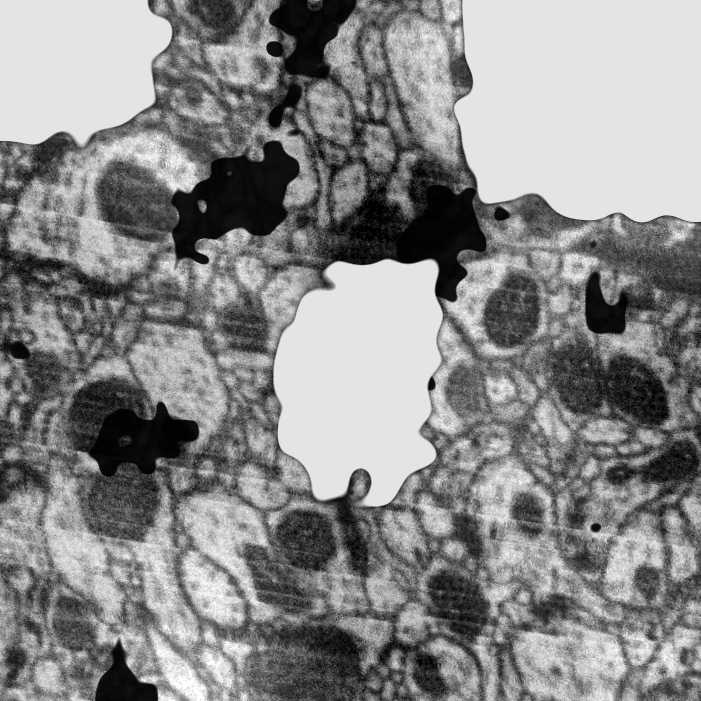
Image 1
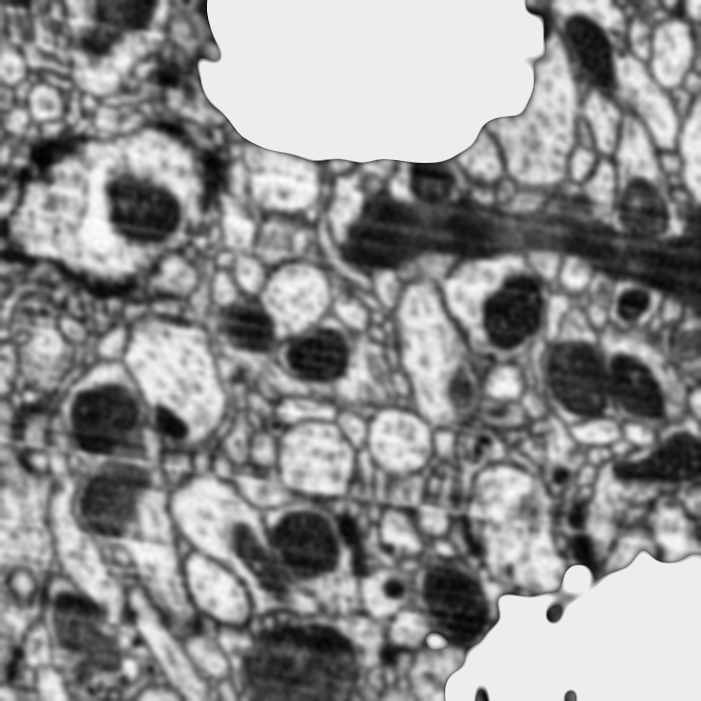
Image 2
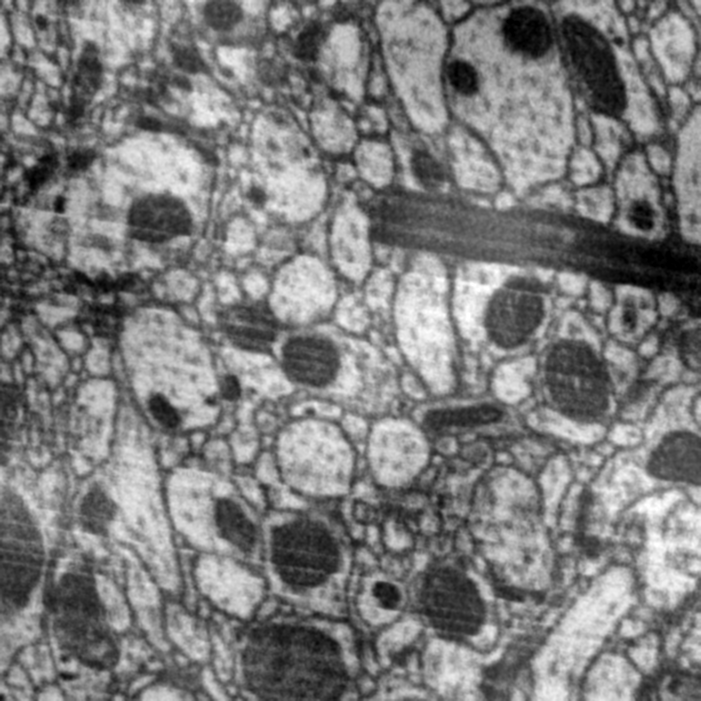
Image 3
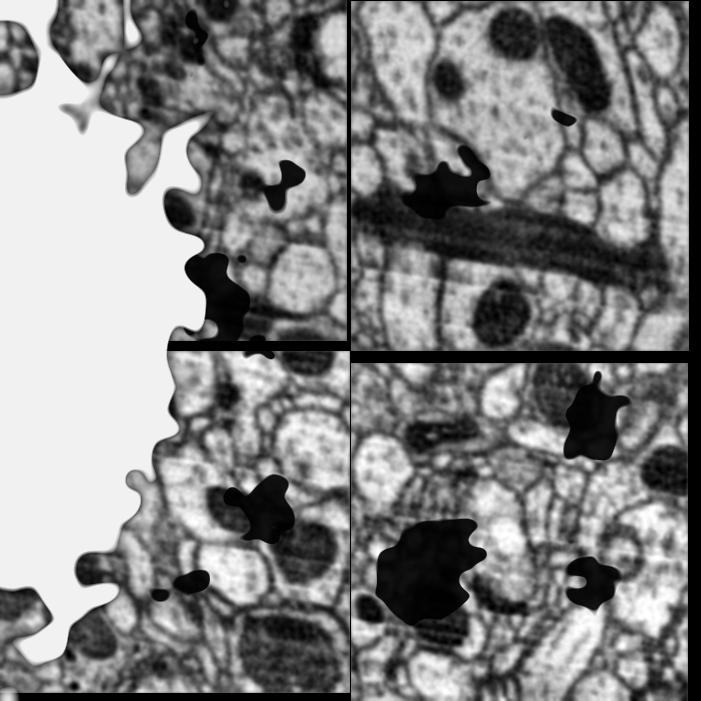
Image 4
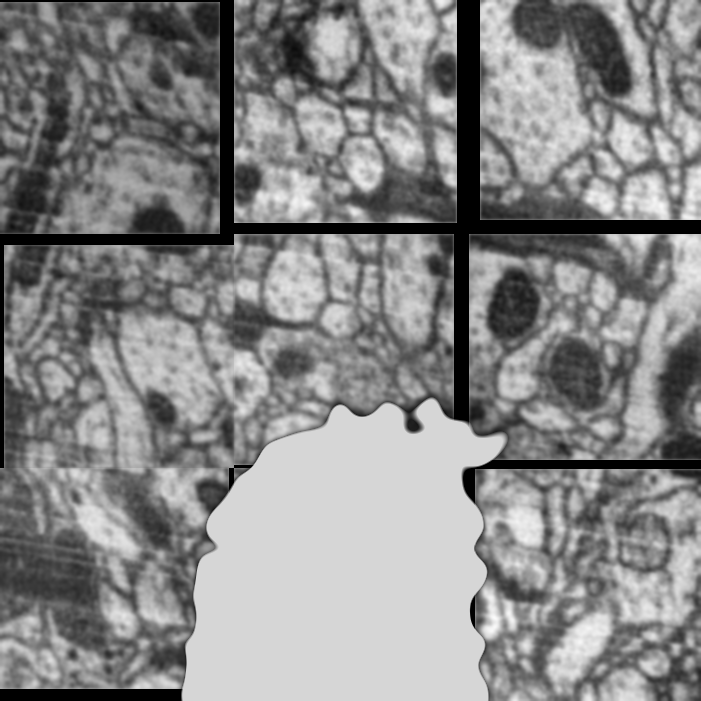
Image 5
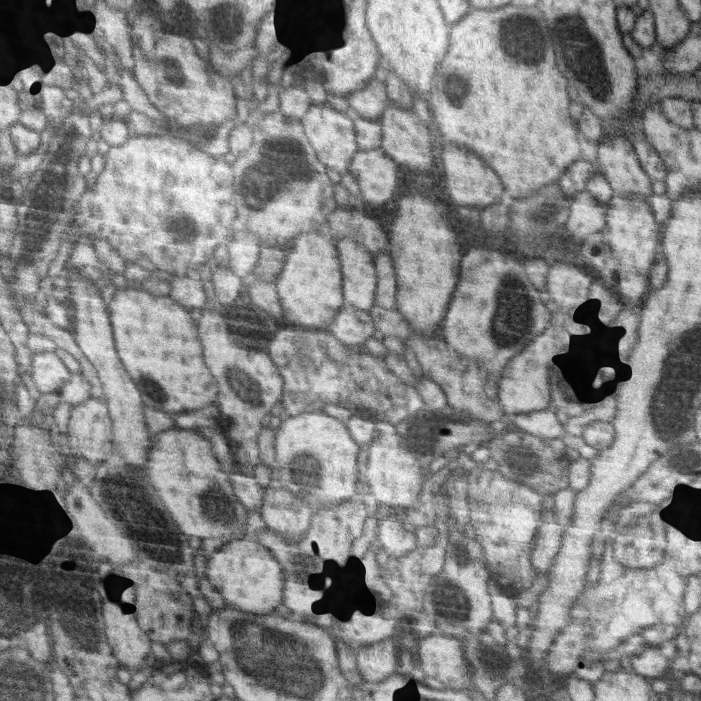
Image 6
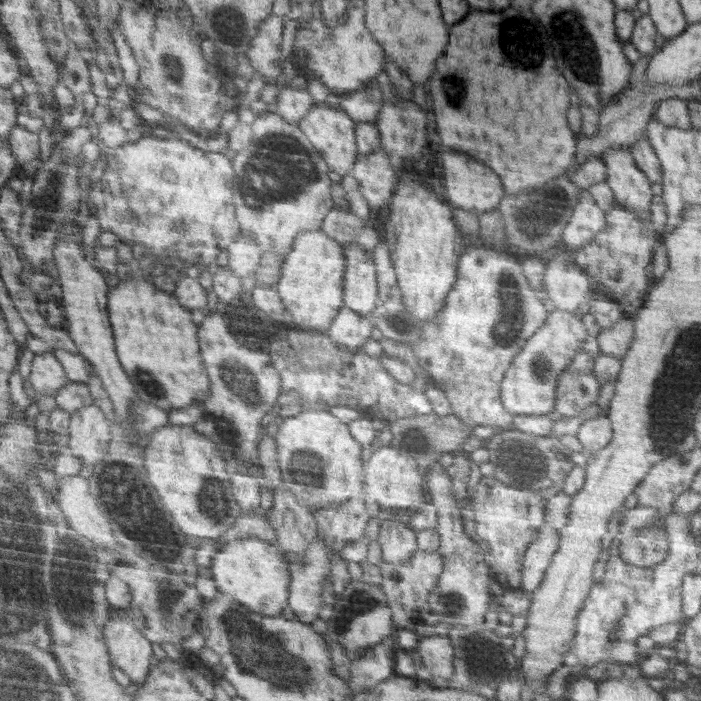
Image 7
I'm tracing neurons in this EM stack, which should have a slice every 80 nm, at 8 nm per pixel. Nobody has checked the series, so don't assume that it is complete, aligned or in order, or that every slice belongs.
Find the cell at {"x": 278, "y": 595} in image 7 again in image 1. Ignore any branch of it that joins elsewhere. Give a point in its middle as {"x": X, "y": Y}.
{"x": 214, "y": 593}

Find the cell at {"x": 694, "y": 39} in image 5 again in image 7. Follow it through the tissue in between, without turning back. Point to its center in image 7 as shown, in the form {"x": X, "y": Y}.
{"x": 669, "y": 18}

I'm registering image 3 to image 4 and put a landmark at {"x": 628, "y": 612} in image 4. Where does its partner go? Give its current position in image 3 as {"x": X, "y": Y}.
{"x": 641, "y": 600}

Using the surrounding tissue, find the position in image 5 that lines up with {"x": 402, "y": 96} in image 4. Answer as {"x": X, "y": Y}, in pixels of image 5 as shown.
{"x": 404, "y": 84}

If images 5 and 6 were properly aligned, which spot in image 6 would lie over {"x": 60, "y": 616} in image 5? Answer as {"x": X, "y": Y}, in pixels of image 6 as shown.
{"x": 66, "y": 628}

